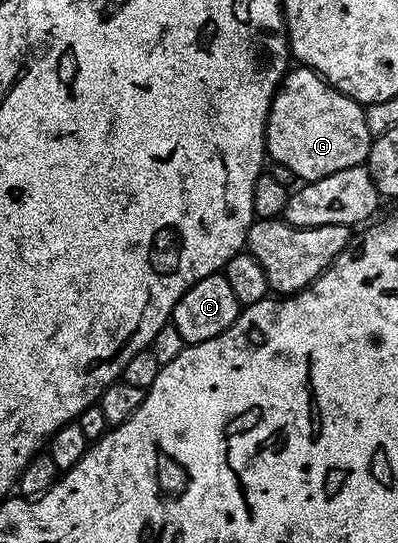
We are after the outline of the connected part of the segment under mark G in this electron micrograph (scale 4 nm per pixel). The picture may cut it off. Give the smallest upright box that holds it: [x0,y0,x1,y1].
[265,64,373,183]

